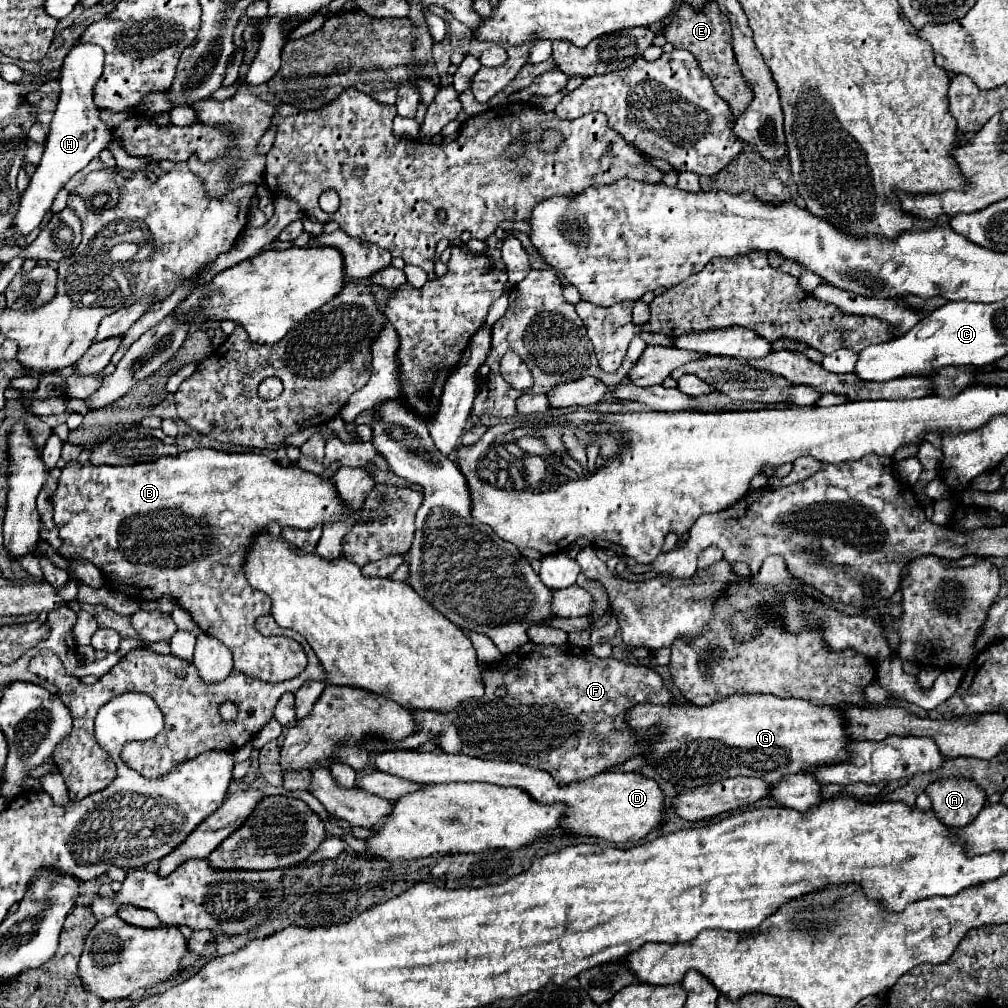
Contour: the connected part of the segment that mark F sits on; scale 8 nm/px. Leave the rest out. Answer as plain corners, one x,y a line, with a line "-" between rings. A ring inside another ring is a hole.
528,643
520,647
518,653
510,653
504,657
502,665
482,665
486,693
478,699
470,699
460,705
460,709
450,711
446,715
434,711
414,711
418,729
412,737
404,739
398,745
382,745
376,741
368,743
368,753
374,755
384,749
416,749
432,735
440,735
438,745
444,753
470,755
482,759
498,759
498,761
516,761
522,765
532,765
536,769
544,769
552,773
552,777
560,785
570,785
574,781
582,781
594,775
600,775
614,765
620,765
632,757
638,757
644,751
642,741
636,737
636,731
628,725
628,713
636,705
654,703
654,705
674,705
674,697
664,685
662,677
650,667
628,665
624,661
616,661
614,657
598,659
588,649
574,647
570,643
564,645
536,645
-
496,683
506,689
502,699
496,699

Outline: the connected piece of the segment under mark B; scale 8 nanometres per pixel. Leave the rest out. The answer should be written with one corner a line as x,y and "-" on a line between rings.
192,449
192,451
184,451
178,455
168,455
168,457
160,457
154,463
148,465
132,465
132,467
112,467
112,465
92,465
92,463
68,463
62,469
62,475
58,479
58,489
52,497
52,505
54,505
54,523
60,531
60,539
62,545
58,547
58,553
62,557
82,557
88,559
90,563
94,563
106,577
108,577
108,585
118,591
124,593
126,597
138,601
138,599
158,599
162,595
172,595
178,599
178,603
192,613
192,619
200,625
200,629
204,629
204,633
216,637
218,641
222,641
230,651
232,651
232,659
234,659
234,669
248,675
248,677
256,677
260,681
270,681
270,683
278,683
278,681
286,681
292,679
296,675
300,675
306,669
306,655
302,651
302,645
296,643
292,639
282,639
282,637
264,637
256,631
256,619
262,615
270,613
272,601
266,593
254,589
248,585
248,579
244,575
244,563
246,563
246,555
248,549
252,547
252,541
270,529
272,523
278,523
282,529
284,527
292,527
292,529
312,529
316,525
324,525
324,523
334,523
334,521
344,521
350,517
358,517
358,523
362,523
362,515
364,511
354,511
350,509
340,497
338,491
332,483
332,479
322,479
320,475
308,473
296,465
280,465
272,459
268,459
262,453
226,453
226,451
216,451
216,449

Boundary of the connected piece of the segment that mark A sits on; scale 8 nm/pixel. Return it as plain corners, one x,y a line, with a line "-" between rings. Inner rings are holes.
942,779
930,783
924,791
938,819
948,827
966,827
984,807
984,791
966,779

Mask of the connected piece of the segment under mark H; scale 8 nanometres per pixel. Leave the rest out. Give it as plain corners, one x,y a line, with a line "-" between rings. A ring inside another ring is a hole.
96,45
72,47
62,63
60,101
54,111
54,119
50,123
50,133
46,139
44,155
42,155
40,165
36,167
36,173
32,175
28,189
24,191
24,195
20,199
20,209
14,219
16,233
20,233
20,235
28,235
40,225
40,221
42,221
46,209
50,209
58,189
62,189
64,183
74,173
84,169
102,149
106,149
106,143
110,141
108,139
110,127
106,127
98,119
98,109
92,101
92,89
94,89
94,83
102,75
102,65
104,65
104,51

